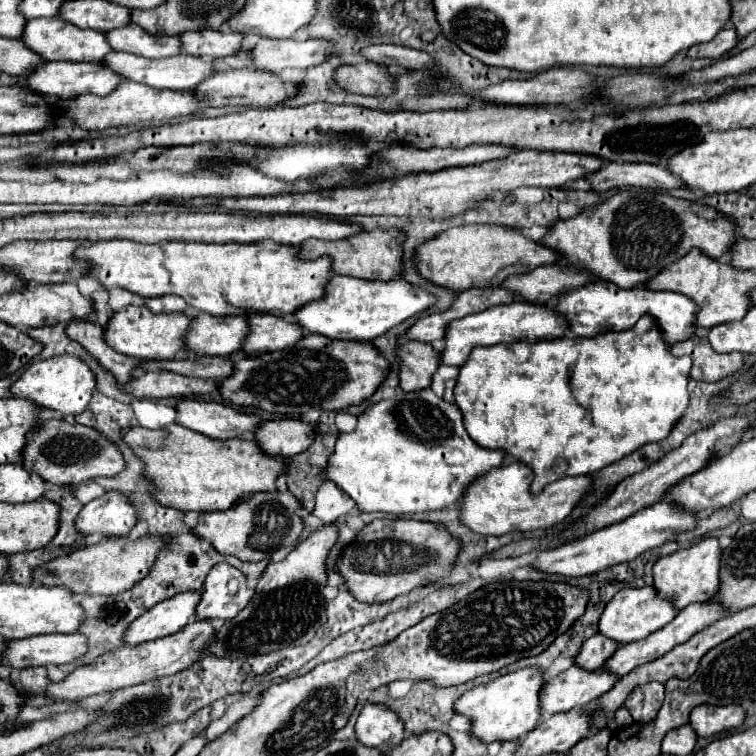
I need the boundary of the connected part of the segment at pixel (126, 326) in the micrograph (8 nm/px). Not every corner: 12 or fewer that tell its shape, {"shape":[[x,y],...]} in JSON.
{"shape":[[125,306],[105,342],[131,358],[173,360],[191,318]]}

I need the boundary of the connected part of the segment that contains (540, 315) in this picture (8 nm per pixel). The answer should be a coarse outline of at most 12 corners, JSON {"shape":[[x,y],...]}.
{"shape":[[511,302],[453,320],[439,354],[461,366],[475,346],[561,338],[549,306]]}

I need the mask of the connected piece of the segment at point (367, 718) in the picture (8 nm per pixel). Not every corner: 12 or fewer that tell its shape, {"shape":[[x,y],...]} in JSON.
{"shape":[[367,702],[355,736],[391,750],[403,740],[403,720],[387,704]]}

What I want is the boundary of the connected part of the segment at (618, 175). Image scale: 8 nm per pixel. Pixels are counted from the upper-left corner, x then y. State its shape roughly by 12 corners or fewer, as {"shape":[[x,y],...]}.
{"shape":[[609,162],[585,178],[589,190],[683,188],[667,168]]}

